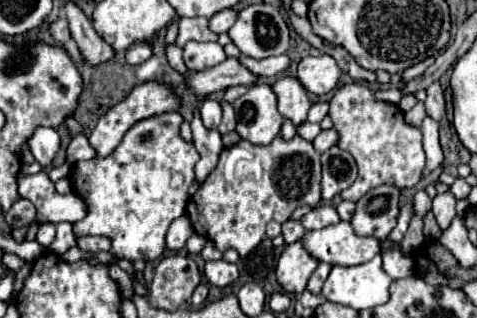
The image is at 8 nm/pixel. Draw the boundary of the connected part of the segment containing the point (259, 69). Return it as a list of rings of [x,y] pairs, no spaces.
[[[286,54],[262,58],[262,60],[254,60],[254,58],[248,58],[248,56],[240,56],[238,60],[240,60],[240,64],[244,68],[248,68],[256,76],[276,76],[276,74],[284,72],[288,68],[288,64],[290,64],[290,58]]]

